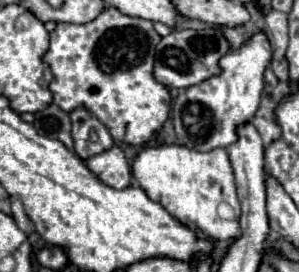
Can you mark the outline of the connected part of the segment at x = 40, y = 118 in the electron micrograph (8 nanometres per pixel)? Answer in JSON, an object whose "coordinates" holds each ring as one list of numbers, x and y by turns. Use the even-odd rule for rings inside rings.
{"coordinates":[[50,104,46,110,34,114,34,128,38,134,60,140,68,150,72,148,72,136,70,136,70,116,60,106]]}

